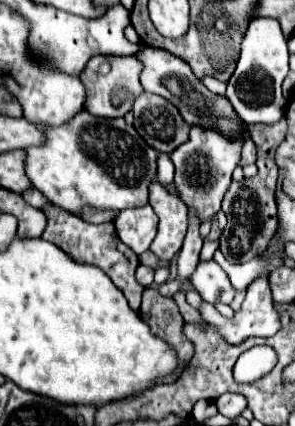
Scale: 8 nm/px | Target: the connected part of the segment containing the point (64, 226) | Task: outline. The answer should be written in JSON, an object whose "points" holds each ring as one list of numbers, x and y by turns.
{"points":[[56,205,46,207,44,213,46,213,46,217,48,217,48,225,46,225,42,237,44,237,46,241,58,245,62,251,66,251,66,253,68,253,70,257,74,257,76,261,100,267,100,269,114,281,114,285,126,295,128,305,130,305,134,311,138,311,144,287,136,281,134,271,136,271,136,267,140,265,140,259,138,259,136,253,132,253,132,249,128,249,128,247,116,237,114,223,92,225,92,223,86,223,86,221,74,217,72,213,68,213,68,211,56,207]]}

